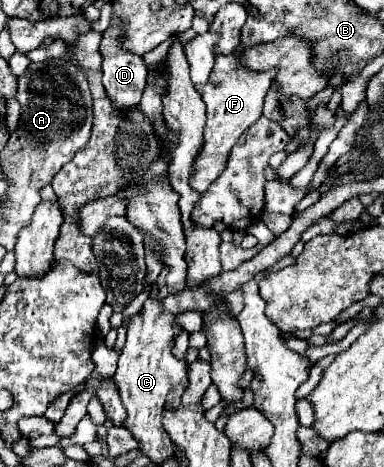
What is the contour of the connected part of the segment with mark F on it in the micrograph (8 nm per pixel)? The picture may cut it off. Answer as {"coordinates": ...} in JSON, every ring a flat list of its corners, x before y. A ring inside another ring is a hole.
{"coordinates":[[239,44,239,48,229,56,219,56,215,62,215,68,209,76,209,82,197,86,201,90,203,102,207,104,207,124,205,124,205,146,197,158,195,172,191,176,191,186,199,190,201,194,209,188,211,182,217,180,217,176,225,170,229,150,237,144,239,136,261,118,263,114,263,98,271,86,271,80,275,78,277,68,267,72,253,72,245,66,241,66,241,54,245,52,245,46]]}

